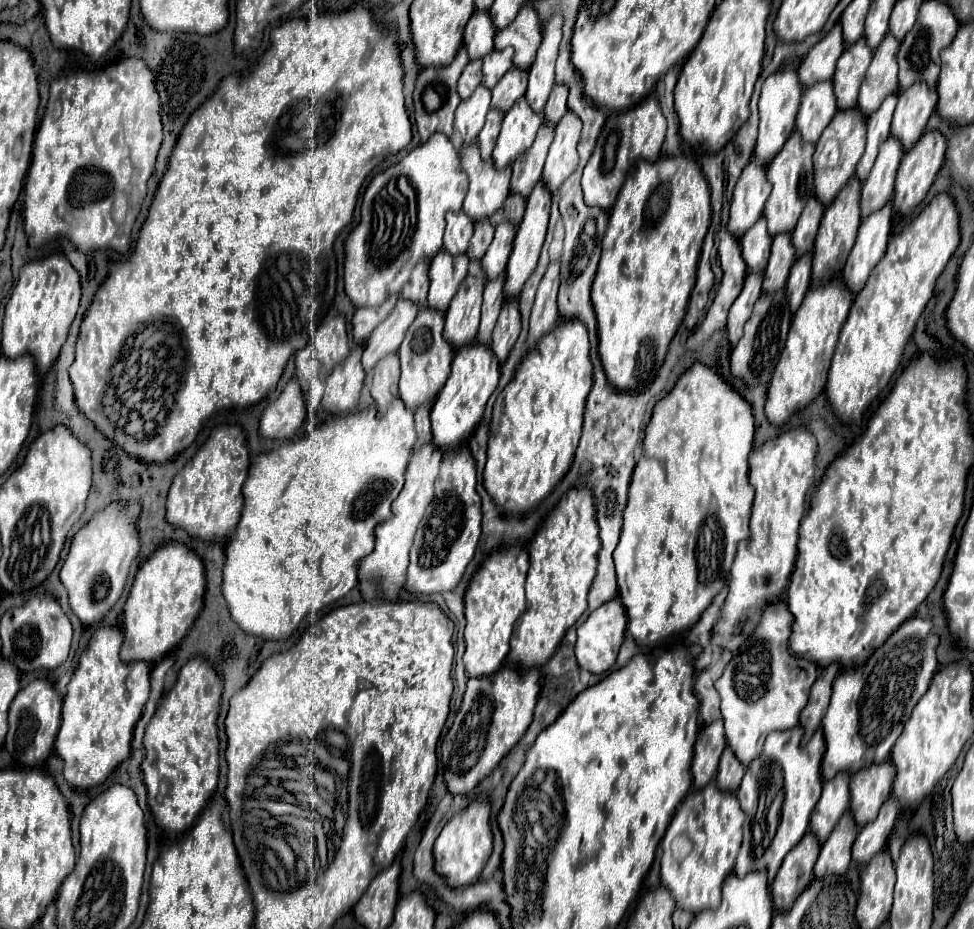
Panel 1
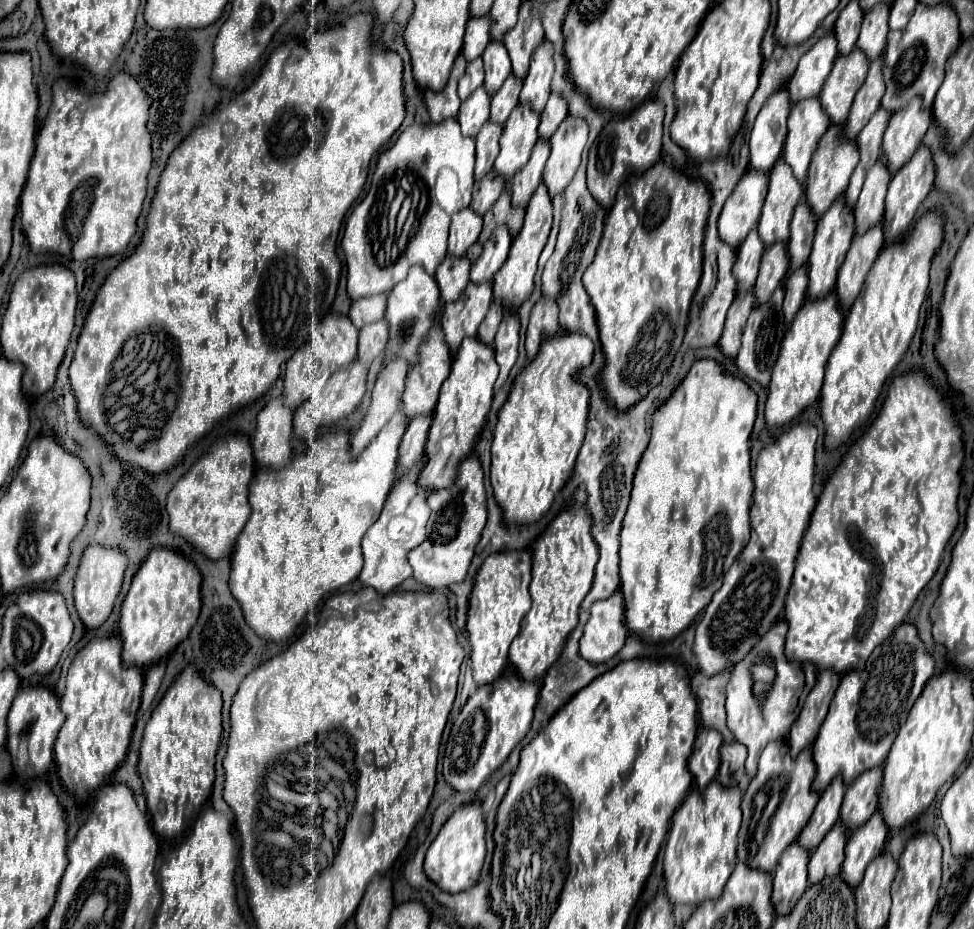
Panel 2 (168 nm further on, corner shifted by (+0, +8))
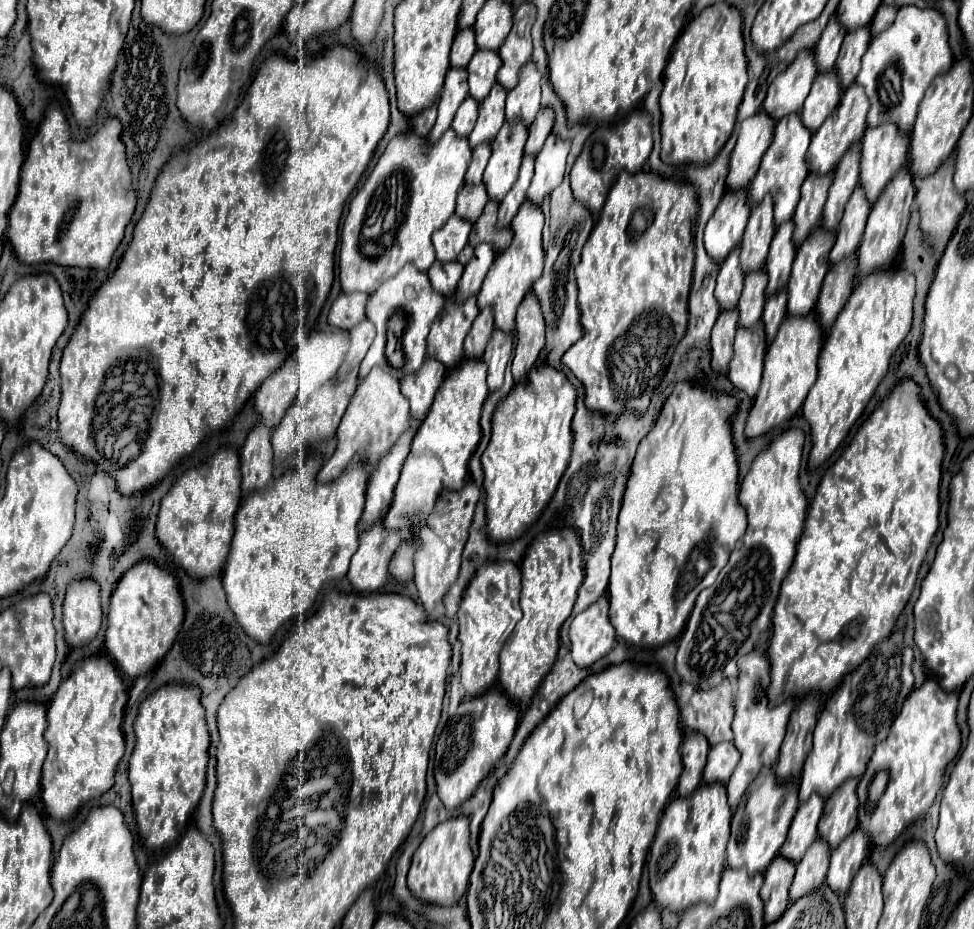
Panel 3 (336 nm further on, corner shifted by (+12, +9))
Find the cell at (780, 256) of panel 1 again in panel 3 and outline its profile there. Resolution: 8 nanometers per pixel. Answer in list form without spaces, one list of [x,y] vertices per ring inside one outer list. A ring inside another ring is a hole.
[[[765,270],[751,272],[745,276],[743,296],[737,306],[741,328],[749,328],[749,324],[757,324],[761,320],[763,306],[765,306],[765,288],[767,288]]]

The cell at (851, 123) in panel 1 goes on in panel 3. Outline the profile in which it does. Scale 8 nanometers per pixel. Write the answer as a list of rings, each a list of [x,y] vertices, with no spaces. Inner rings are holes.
[[[833,172],[827,176],[817,176],[809,174],[801,186],[801,200],[797,204],[793,222],[795,222],[795,232],[793,232],[793,242],[799,246],[809,232],[813,232],[813,226],[819,226],[821,212],[827,200],[827,190],[833,182]]]

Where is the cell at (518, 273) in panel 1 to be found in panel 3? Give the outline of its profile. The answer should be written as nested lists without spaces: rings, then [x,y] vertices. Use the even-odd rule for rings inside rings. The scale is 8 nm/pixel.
[[[525,200],[525,204],[519,208],[517,216],[511,222],[513,242],[509,244],[509,248],[505,252],[497,254],[491,270],[485,276],[481,292],[477,294],[477,306],[491,308],[493,316],[495,316],[495,326],[505,334],[515,332],[515,312],[517,312],[521,300],[525,298],[525,294],[529,292],[529,288],[533,286],[533,282],[541,276],[541,268],[545,262],[543,236],[541,236],[543,224],[545,224],[545,218],[543,218],[541,208],[531,204],[529,200]]]

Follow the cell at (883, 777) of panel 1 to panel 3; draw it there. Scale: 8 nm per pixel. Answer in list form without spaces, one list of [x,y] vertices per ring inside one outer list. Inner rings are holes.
[[[847,780],[833,796],[825,802],[825,812],[819,824],[819,836],[829,844],[829,848],[837,848],[853,828],[857,828],[857,780]]]

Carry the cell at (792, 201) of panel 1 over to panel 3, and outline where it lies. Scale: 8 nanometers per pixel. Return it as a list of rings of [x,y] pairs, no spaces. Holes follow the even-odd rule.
[[[765,196],[763,202],[753,206],[745,234],[743,234],[741,268],[745,274],[757,272],[757,268],[763,268],[773,234],[775,234],[773,200],[771,196]]]

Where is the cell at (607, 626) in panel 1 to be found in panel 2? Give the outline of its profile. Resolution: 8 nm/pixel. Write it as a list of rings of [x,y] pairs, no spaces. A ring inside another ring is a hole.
[[[615,591],[603,601],[591,605],[589,621],[581,637],[581,657],[589,663],[605,663],[613,659],[627,639],[623,595]]]

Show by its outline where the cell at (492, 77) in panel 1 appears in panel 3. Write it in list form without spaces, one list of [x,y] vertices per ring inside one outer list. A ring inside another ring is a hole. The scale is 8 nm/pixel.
[[[477,50],[467,66],[469,72],[469,96],[477,100],[479,104],[485,100],[485,96],[491,92],[497,70],[501,68],[501,60],[497,52],[491,50]]]

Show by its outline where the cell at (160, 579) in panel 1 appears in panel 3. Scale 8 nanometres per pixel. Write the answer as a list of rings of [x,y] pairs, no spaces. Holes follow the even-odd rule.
[[[141,560],[125,572],[111,596],[105,632],[105,648],[121,674],[129,678],[149,674],[173,646],[183,624],[183,614],[183,598],[179,594],[177,580],[169,570],[161,568],[157,562]]]

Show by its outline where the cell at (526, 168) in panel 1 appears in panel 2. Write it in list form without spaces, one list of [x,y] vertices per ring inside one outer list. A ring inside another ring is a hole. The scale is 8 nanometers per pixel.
[[[537,139],[531,157],[527,161],[527,165],[523,169],[519,169],[515,173],[515,177],[511,179],[511,193],[513,193],[513,205],[521,205],[525,207],[533,195],[533,191],[537,189],[537,185],[541,183],[541,175],[543,175],[543,167],[549,159],[551,147],[549,141],[545,139]]]

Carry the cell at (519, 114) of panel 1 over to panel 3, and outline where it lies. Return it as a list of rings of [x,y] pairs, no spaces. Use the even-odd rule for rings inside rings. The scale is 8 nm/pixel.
[[[505,122],[497,138],[491,142],[493,154],[483,174],[483,182],[487,186],[487,194],[491,200],[501,202],[507,196],[509,188],[513,186],[521,166],[525,140],[527,128],[521,122],[515,124]]]

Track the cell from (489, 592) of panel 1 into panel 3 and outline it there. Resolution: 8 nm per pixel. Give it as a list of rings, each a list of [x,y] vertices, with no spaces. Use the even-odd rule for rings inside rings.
[[[487,562],[483,564],[475,578],[471,580],[465,596],[463,596],[463,602],[461,602],[461,608],[457,612],[457,618],[459,618],[459,640],[463,644],[461,648],[461,684],[465,688],[465,694],[469,698],[473,696],[479,696],[481,692],[489,690],[497,678],[497,672],[499,672],[499,652],[505,644],[505,640],[509,638],[509,634],[513,632],[515,624],[521,620],[523,612],[519,608],[519,592],[521,592],[521,574],[519,574],[519,568],[513,564],[513,562]],[[491,584],[497,588],[497,592],[491,592]]]

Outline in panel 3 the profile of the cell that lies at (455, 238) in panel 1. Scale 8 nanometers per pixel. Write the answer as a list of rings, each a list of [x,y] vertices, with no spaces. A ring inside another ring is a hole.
[[[453,214],[437,232],[433,232],[433,246],[439,262],[457,260],[457,254],[467,244],[471,226],[473,224],[469,220],[463,220],[457,214]]]

